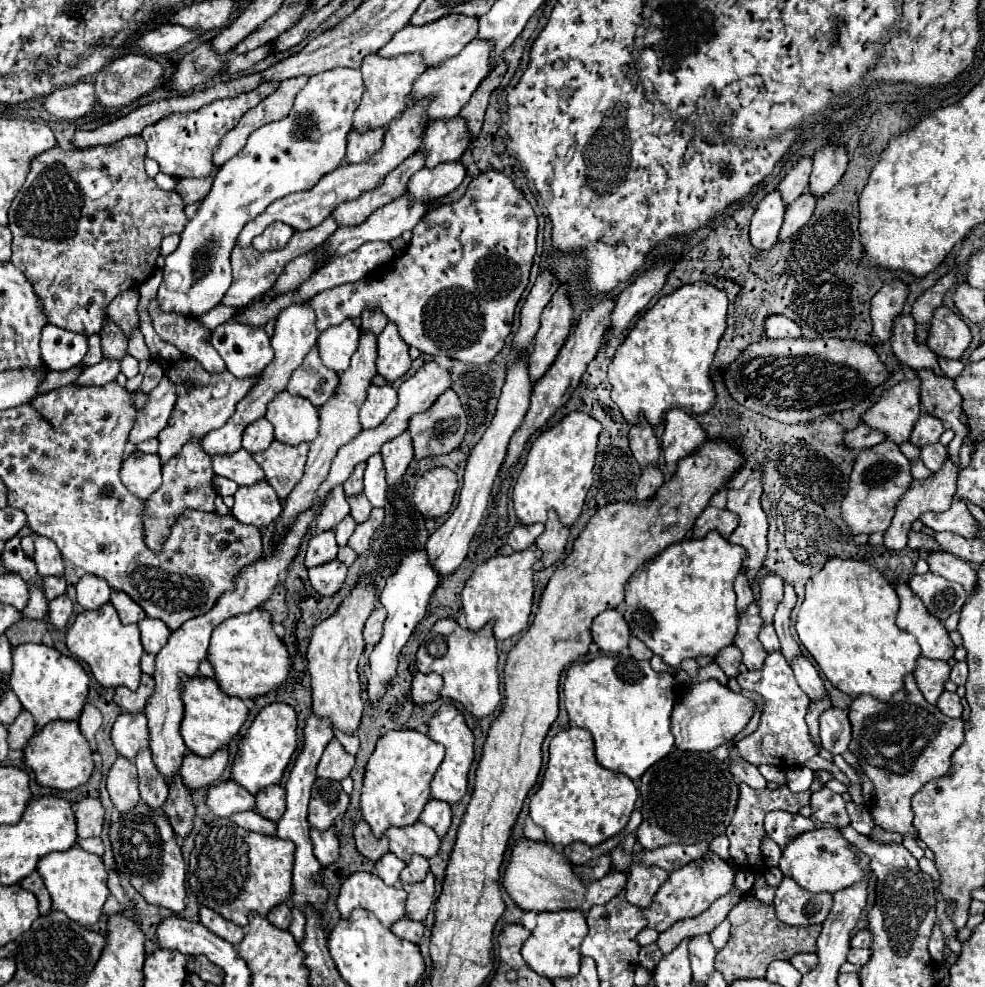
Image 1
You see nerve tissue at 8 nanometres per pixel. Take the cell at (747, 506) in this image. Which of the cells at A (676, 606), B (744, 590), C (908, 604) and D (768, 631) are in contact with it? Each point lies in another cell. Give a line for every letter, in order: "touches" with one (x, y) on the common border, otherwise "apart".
A: touches (739, 546)
B: touches (746, 575)
C: apart
D: apart

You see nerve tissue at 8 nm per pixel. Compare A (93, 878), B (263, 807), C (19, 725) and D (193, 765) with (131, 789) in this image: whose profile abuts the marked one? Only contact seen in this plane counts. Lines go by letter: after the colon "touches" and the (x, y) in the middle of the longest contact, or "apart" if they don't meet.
A: apart
B: apart
C: apart
D: apart

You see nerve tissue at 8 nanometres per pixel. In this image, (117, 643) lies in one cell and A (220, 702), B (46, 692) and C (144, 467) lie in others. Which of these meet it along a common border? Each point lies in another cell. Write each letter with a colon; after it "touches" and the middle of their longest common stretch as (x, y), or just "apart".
A: apart
B: touches (74, 657)
C: apart

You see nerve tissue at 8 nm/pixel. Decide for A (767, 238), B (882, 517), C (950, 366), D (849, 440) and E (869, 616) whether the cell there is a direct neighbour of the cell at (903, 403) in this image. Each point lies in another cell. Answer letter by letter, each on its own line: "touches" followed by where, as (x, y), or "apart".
A: apart
B: touches (892, 441)
C: apart
D: touches (874, 430)
E: apart

